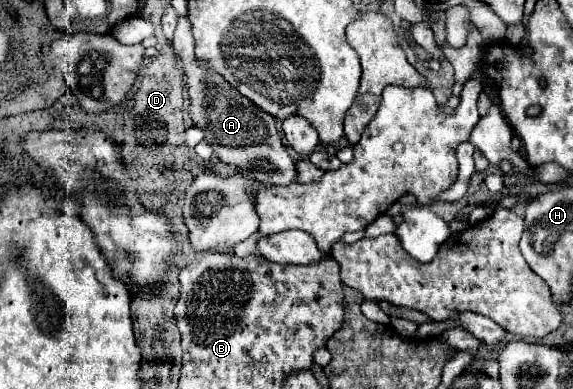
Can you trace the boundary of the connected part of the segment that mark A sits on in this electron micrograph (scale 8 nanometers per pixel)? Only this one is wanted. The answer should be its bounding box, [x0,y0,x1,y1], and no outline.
[172,17,296,185]

